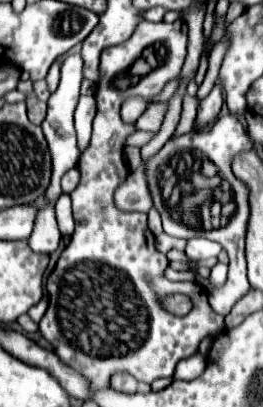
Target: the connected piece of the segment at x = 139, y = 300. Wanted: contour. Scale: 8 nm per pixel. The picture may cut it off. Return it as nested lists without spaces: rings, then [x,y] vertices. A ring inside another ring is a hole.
[[[182,19],[173,23],[141,22],[135,34],[117,46],[109,46],[101,54],[101,82],[95,92],[97,100],[97,116],[93,120],[93,136],[87,150],[81,154],[79,172],[81,182],[71,192],[73,200],[73,216],[75,216],[75,232],[71,242],[63,250],[61,258],[57,260],[55,270],[47,278],[47,292],[49,292],[49,308],[39,322],[39,330],[43,338],[53,346],[55,354],[67,364],[81,372],[85,378],[93,382],[93,386],[107,386],[109,376],[113,372],[129,372],[135,380],[151,384],[159,378],[171,378],[175,374],[177,362],[197,354],[199,342],[213,334],[213,330],[223,328],[223,316],[215,314],[207,302],[207,290],[197,282],[171,282],[165,278],[167,258],[155,250],[155,238],[147,228],[147,214],[143,212],[121,212],[115,206],[113,194],[127,178],[129,170],[123,160],[123,142],[129,134],[135,132],[133,126],[127,126],[121,116],[119,108],[125,98],[129,96],[143,96],[153,98],[161,92],[161,88],[175,76],[181,74],[185,56],[187,56],[188,26]],[[137,58],[145,58],[151,70],[139,78],[137,84],[131,86],[127,74],[131,64]],[[169,294],[185,294],[191,298],[193,308],[187,316],[175,316],[163,308],[161,300]]]

